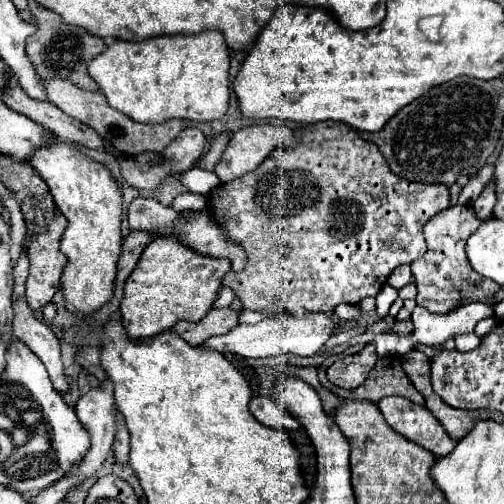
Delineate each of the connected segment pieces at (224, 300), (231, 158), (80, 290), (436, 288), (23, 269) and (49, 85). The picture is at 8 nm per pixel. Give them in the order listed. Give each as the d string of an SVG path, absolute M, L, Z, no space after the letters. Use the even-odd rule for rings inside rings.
M222 286L222 290L220 290L220 294L218 294L218 298L216 298L212 308L228 308L232 304L232 300L234 300L234 292L230 288Z
M272 124L240 128L232 134L220 162L214 168L214 174L220 182L236 180L260 166L266 154L272 154L272 150L282 144L296 144L296 132Z
M62 140L36 150L30 164L48 184L54 204L68 220L68 228L62 236L62 252L68 258L62 274L64 306L70 312L90 316L110 302L114 290L116 262L122 252L120 186L106 166L86 158L74 144L64 144Z
M450 206L436 214L430 222L424 224L424 238L428 252L412 262L412 274L416 278L418 296L416 302L434 314L448 314L470 302L494 304L494 296L500 286L480 274L476 274L466 258L466 240L480 228L478 218L472 214L470 206Z
M26 252L20 256L20 260L16 262L14 266L14 322L12 322L12 330L14 330L14 336L24 342L40 360L42 364L46 366L48 374L50 374L50 380L54 384L54 388L58 392L68 392L70 390L70 384L66 382L66 374L64 374L64 364L62 364L62 358L60 358L60 340L56 338L56 334L52 332L52 328L48 328L46 324L42 324L40 320L36 320L32 308L28 306L26 302L26 278L28 278L28 256Z
M44 82L44 88L48 90L48 98L54 106L58 106L60 110L64 110L64 114L76 118L78 122L94 128L104 140L114 142L114 146L126 154L126 156L138 156L142 152L156 152L160 154L184 128L184 120L170 120L164 124L140 124L134 122L132 118L124 116L122 112L114 110L112 106L108 106L106 98L102 92L84 92L78 86L72 86L72 82Z

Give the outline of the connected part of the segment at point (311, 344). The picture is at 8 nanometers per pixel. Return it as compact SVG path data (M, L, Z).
M314 314L314 316L286 316L286 318L266 318L254 326L242 324L232 328L226 334L212 336L206 342L202 342L204 348L216 350L220 354L236 354L242 358L266 358L266 356L278 356L278 354L298 354L298 356L314 356L322 344L332 336L332 328L336 326L338 318L328 314Z

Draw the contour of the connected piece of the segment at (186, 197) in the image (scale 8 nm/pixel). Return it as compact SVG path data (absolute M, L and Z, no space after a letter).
M186 192L186 194L176 196L172 206L176 206L176 210L202 210L206 206L206 196L194 194L194 192Z

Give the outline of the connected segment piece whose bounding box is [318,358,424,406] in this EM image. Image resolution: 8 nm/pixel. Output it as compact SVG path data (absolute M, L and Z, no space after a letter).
M380 358L378 364L374 366L374 370L370 372L368 380L362 386L358 386L356 390L342 390L342 388L330 384L328 378L326 378L328 364L330 364L330 360L326 360L318 368L318 378L320 378L322 386L326 386L330 392L334 392L342 400L370 400L370 402L378 402L384 396L398 394L398 396L410 398L414 404L422 404L424 406L424 398L412 386L412 382L408 380L406 372L402 370L400 358Z

